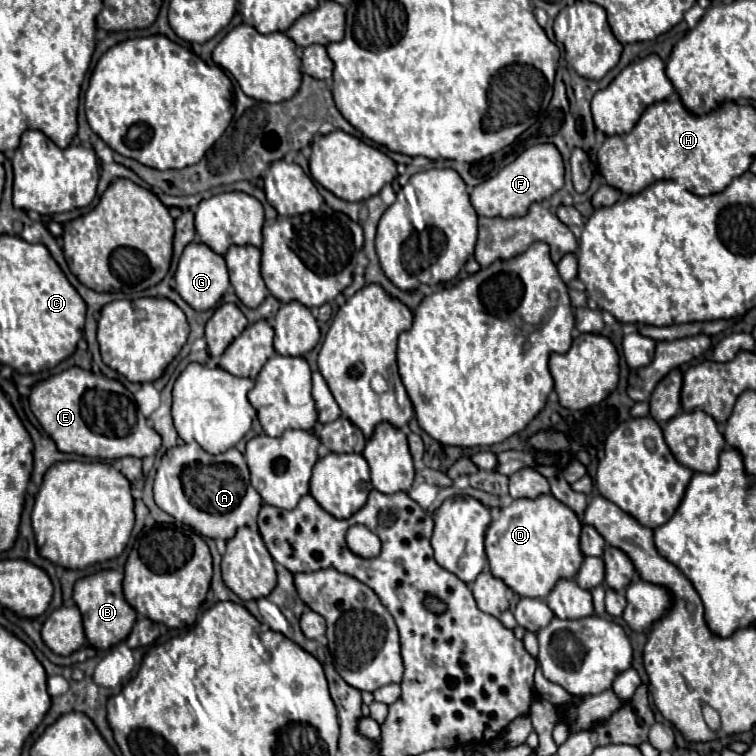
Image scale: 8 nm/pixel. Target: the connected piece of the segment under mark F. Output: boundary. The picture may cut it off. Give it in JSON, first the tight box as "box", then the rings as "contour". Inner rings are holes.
{"box":[471,144,563,216],"contour":[[[535,144],[521,152],[511,164],[500,169],[497,174],[483,180],[471,192],[471,204],[479,216],[521,216],[533,202],[543,202],[551,194],[563,188],[563,158],[555,144]]]}

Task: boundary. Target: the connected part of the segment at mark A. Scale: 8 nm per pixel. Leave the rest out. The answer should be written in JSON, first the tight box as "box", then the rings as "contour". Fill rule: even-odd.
{"box":[153,444,261,538],"contour":[[[181,444],[165,452],[155,474],[153,484],[155,502],[161,510],[193,526],[207,538],[233,538],[239,526],[257,528],[257,516],[261,508],[261,496],[249,482],[249,470],[243,454],[237,448],[229,448],[223,454],[209,454],[199,444]]]}

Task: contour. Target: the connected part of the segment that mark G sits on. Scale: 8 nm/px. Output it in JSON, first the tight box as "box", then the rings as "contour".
{"box":[175,242,229,312],"contour":[[[191,242],[185,246],[185,250],[181,254],[181,260],[179,260],[179,266],[175,272],[175,282],[177,282],[177,292],[181,294],[181,298],[191,308],[201,312],[201,310],[213,308],[221,300],[221,296],[229,288],[229,272],[227,272],[227,266],[225,266],[225,260],[221,254],[215,254],[205,244]]]}

